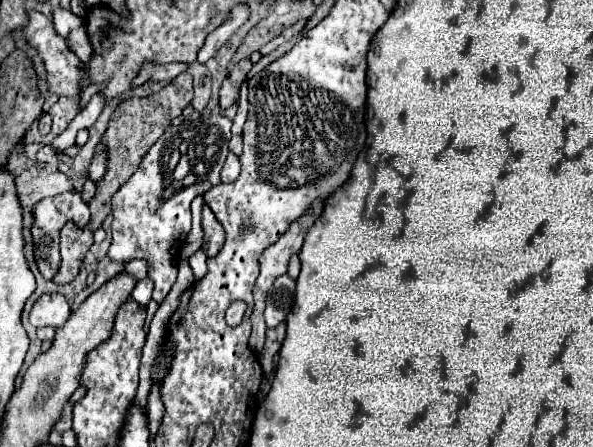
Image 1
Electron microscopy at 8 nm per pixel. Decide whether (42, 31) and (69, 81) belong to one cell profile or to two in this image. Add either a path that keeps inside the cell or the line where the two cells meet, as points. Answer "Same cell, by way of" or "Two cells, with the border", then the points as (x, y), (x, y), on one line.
Same cell, by way of (50, 57)

